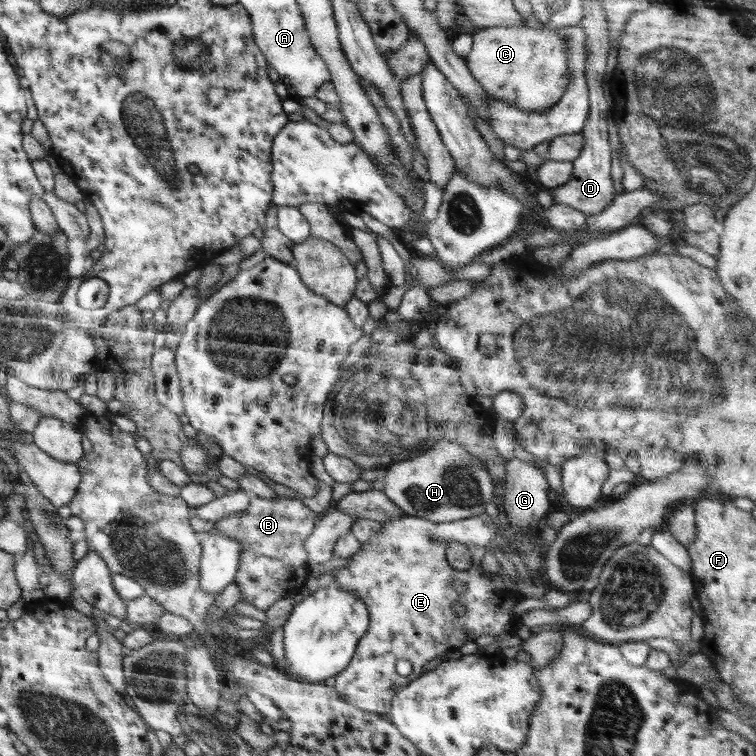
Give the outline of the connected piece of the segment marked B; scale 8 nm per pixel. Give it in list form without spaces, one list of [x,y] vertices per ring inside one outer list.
[[[251,495],[244,512],[230,514],[215,524],[214,530],[236,539],[240,544],[240,561],[234,584],[240,588],[246,608],[267,611],[278,599],[296,595],[307,583],[310,571],[304,542],[321,514],[310,510],[300,499],[260,498]]]

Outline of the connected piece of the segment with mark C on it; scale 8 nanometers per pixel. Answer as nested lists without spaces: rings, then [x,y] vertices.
[[[527,25],[495,26],[479,29],[479,31],[476,29],[471,35],[473,37],[472,49],[464,59],[470,73],[483,86],[488,95],[500,102],[506,102],[508,106],[524,110],[528,114],[540,114],[560,102],[570,83],[569,48],[556,29],[548,28],[546,25],[538,26],[538,28]]]

